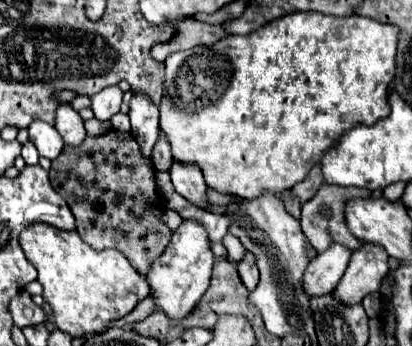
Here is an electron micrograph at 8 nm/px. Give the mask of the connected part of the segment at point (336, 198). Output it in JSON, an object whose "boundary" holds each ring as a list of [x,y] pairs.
{"boundary":[[[321,184],[319,192],[303,204],[303,210],[301,210],[301,230],[303,234],[307,236],[307,240],[311,242],[311,246],[317,250],[317,252],[323,252],[329,248],[331,242],[341,242],[345,244],[347,248],[361,248],[361,242],[347,230],[345,226],[345,218],[343,218],[343,208],[345,208],[345,202],[352,198],[368,198],[372,194],[371,191],[365,188],[357,187],[343,187],[335,186],[335,184]]]}

